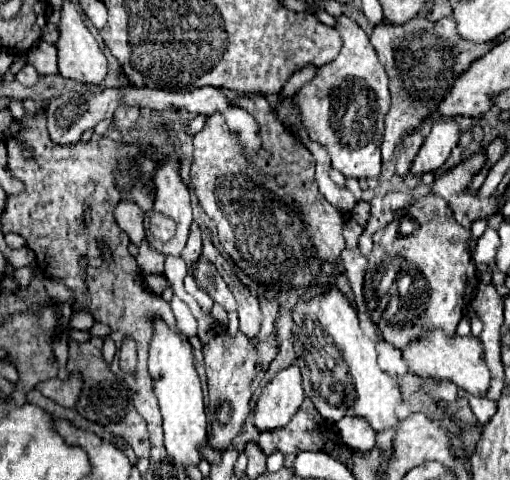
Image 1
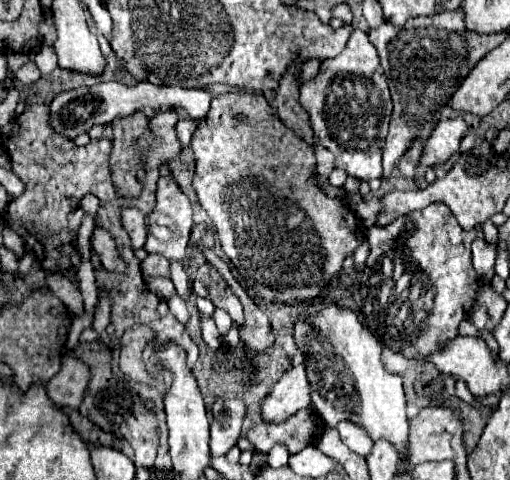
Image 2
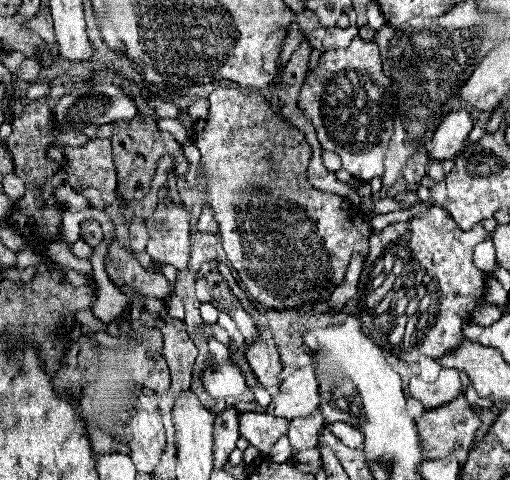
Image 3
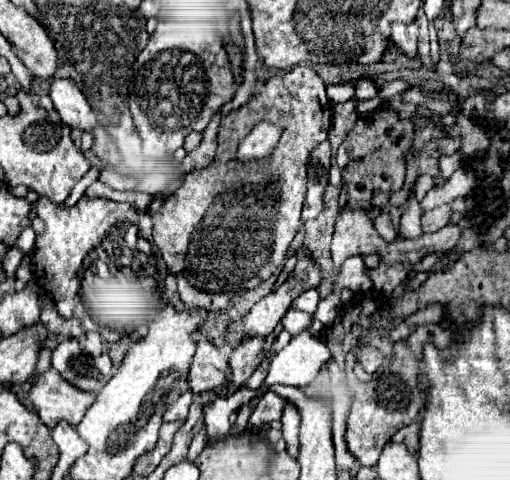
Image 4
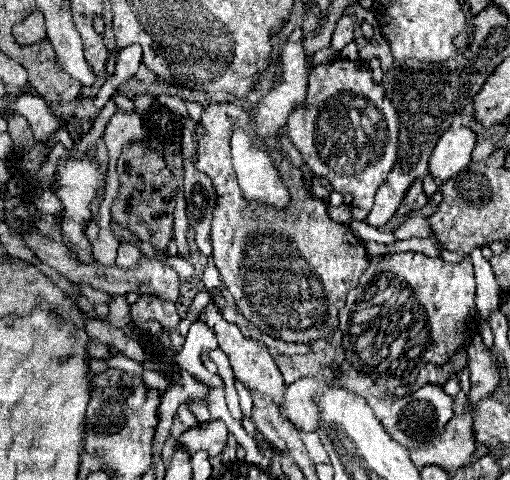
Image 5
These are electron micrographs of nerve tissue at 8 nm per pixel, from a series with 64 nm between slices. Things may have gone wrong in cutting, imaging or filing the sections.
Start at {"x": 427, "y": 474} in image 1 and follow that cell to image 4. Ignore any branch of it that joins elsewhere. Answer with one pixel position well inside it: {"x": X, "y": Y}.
{"x": 64, "y": 436}

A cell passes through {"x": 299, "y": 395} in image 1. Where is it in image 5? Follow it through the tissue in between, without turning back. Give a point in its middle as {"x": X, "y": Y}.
{"x": 299, "y": 407}

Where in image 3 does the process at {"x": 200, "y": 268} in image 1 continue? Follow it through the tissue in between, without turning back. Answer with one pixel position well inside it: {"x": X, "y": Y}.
{"x": 212, "y": 289}

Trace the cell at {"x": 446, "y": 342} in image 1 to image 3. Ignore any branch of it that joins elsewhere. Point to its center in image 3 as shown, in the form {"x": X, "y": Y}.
{"x": 494, "y": 379}

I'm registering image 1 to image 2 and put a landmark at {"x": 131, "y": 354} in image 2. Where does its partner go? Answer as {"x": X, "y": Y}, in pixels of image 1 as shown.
{"x": 131, "y": 354}

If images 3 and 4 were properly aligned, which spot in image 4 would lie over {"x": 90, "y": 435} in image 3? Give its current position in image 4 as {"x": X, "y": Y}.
{"x": 425, "y": 423}

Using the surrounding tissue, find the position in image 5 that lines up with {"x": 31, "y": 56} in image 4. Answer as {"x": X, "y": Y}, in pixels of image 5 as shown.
{"x": 493, "y": 111}

